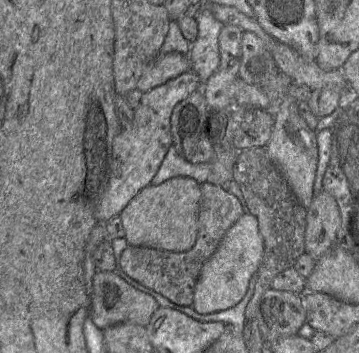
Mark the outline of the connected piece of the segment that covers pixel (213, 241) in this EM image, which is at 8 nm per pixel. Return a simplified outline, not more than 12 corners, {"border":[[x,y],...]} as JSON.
{"border":[[200,185],[191,249],[128,245],[128,276],[192,306],[203,265],[245,213],[220,186]]}

